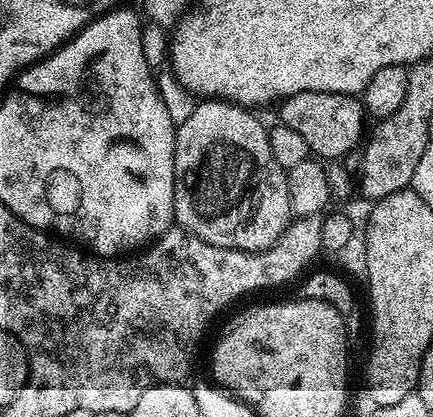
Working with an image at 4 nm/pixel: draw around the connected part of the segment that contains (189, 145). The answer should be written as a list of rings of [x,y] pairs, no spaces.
[[[204,98],[196,102],[193,113],[175,129],[175,223],[184,231],[192,231],[209,245],[217,245],[225,249],[238,251],[267,251],[283,236],[287,224],[292,222],[291,202],[287,188],[287,171],[277,161],[273,161],[273,149],[269,149],[268,128],[258,119],[254,110],[241,107],[237,103],[229,103],[225,99]]]

